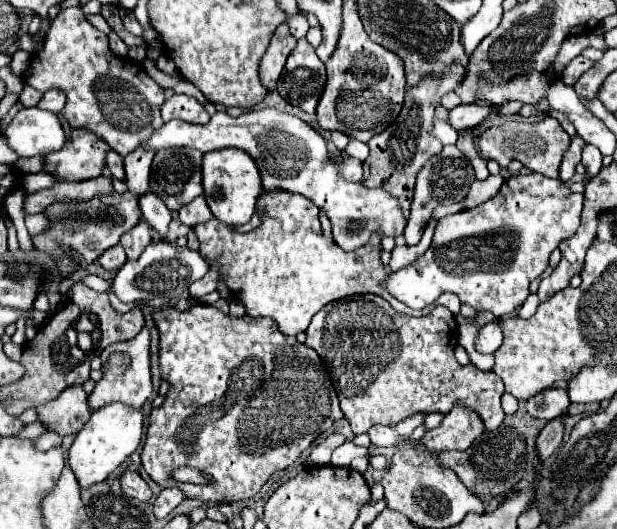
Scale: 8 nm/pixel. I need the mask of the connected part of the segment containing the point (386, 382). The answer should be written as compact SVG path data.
M354 295L322 307L306 329L306 345L326 363L340 407L354 435L372 425L392 425L416 411L448 413L454 401L462 401L480 413L488 431L496 429L504 411L500 397L504 385L492 371L460 365L454 359L458 323L446 307L434 307L426 317L408 317L390 307L380 295Z

